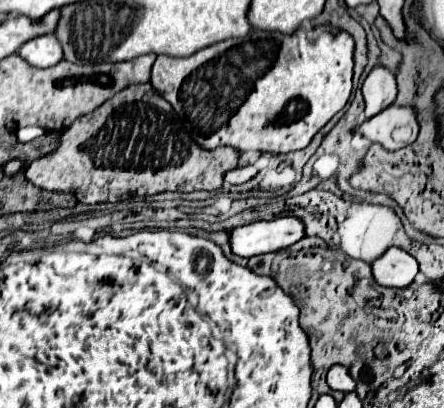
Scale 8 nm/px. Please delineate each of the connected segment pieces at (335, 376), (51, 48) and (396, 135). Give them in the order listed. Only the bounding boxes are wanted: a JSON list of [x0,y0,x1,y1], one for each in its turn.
[[327,366,355,392],[19,34,63,68],[355,104,419,150]]

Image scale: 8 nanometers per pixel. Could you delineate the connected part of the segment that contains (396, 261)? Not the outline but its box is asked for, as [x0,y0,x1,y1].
[373,248,419,288]

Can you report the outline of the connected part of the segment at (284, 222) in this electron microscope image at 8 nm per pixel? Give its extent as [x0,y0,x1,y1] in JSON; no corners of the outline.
[229,218,305,256]

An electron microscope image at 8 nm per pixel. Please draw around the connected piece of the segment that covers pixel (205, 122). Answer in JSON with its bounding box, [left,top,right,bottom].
[151,26,355,154]

